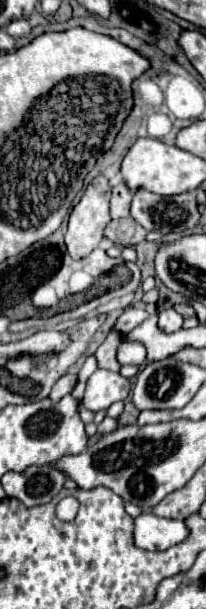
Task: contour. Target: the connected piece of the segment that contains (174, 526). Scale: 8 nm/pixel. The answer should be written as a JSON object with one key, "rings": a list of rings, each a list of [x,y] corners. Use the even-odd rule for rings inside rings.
{"rings":[[[142,513],[134,519],[134,545],[146,551],[164,551],[186,537],[186,525],[178,519]]]}

